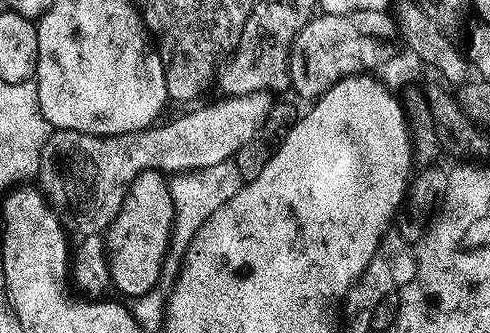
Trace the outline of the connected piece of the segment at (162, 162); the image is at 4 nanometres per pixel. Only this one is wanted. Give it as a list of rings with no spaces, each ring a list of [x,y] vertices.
[[[264,92],[262,94],[243,94],[240,98],[228,97],[227,102],[219,102],[216,106],[205,106],[201,110],[191,110],[188,114],[183,114],[180,118],[175,118],[172,122],[167,122],[164,126],[160,124],[152,124],[145,130],[138,130],[137,132],[129,132],[128,134],[114,134],[113,136],[101,137],[100,134],[82,134],[81,132],[73,132],[72,130],[55,130],[50,135],[45,144],[45,148],[41,152],[41,160],[39,161],[39,173],[37,175],[38,189],[42,190],[44,198],[47,199],[52,210],[59,215],[60,219],[72,231],[76,230],[76,235],[82,236],[84,234],[103,234],[111,226],[111,221],[121,212],[121,204],[125,200],[125,196],[129,192],[129,188],[133,184],[133,180],[141,172],[146,170],[157,170],[167,176],[182,175],[188,171],[196,171],[209,168],[211,165],[221,164],[222,162],[231,162],[234,159],[236,152],[245,144],[256,141],[257,135],[263,129],[263,121],[269,112],[273,98],[270,93]]]

